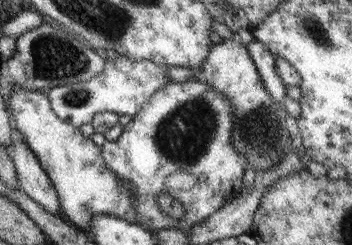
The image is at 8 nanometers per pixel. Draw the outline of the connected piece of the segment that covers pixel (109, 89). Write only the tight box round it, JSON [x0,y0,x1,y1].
[46,56,169,128]

